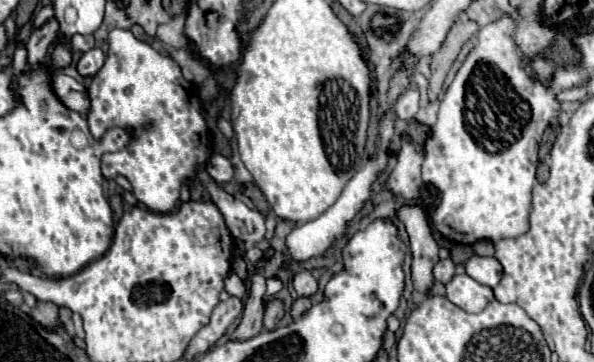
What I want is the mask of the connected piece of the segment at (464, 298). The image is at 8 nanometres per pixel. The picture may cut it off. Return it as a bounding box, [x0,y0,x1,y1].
[446,275,494,313]

